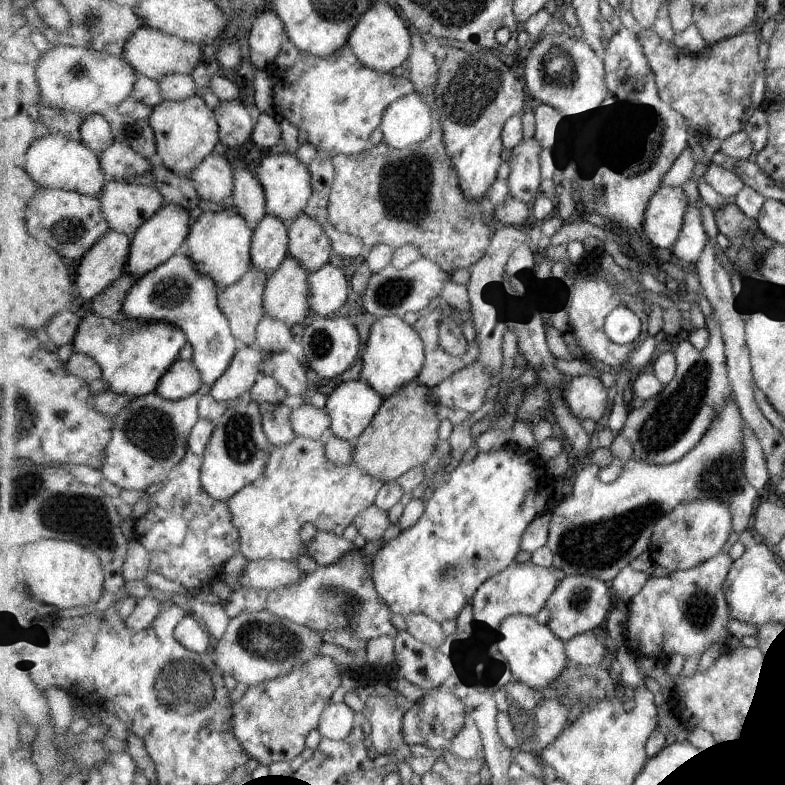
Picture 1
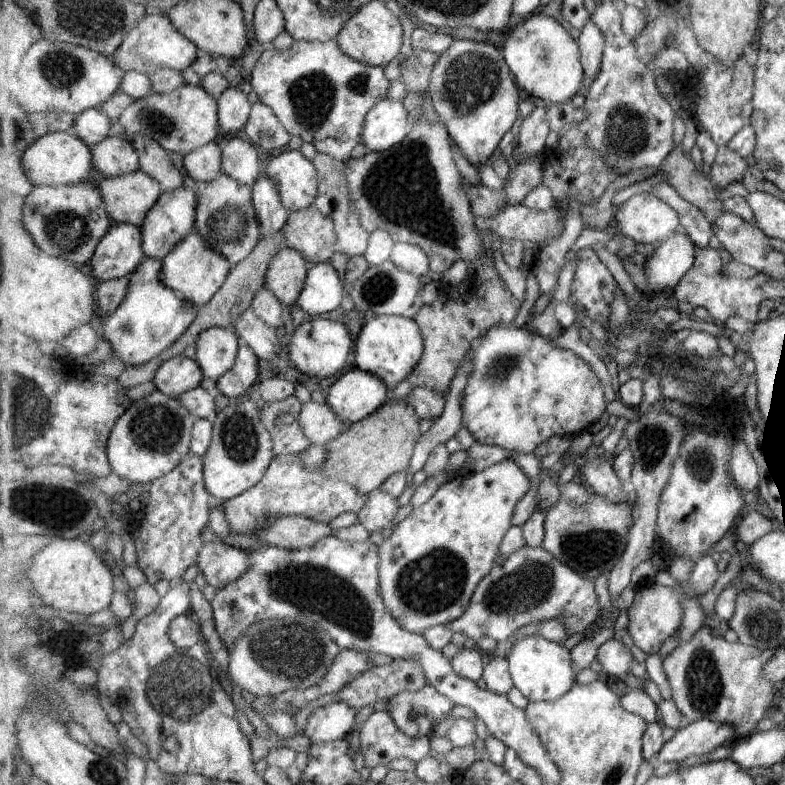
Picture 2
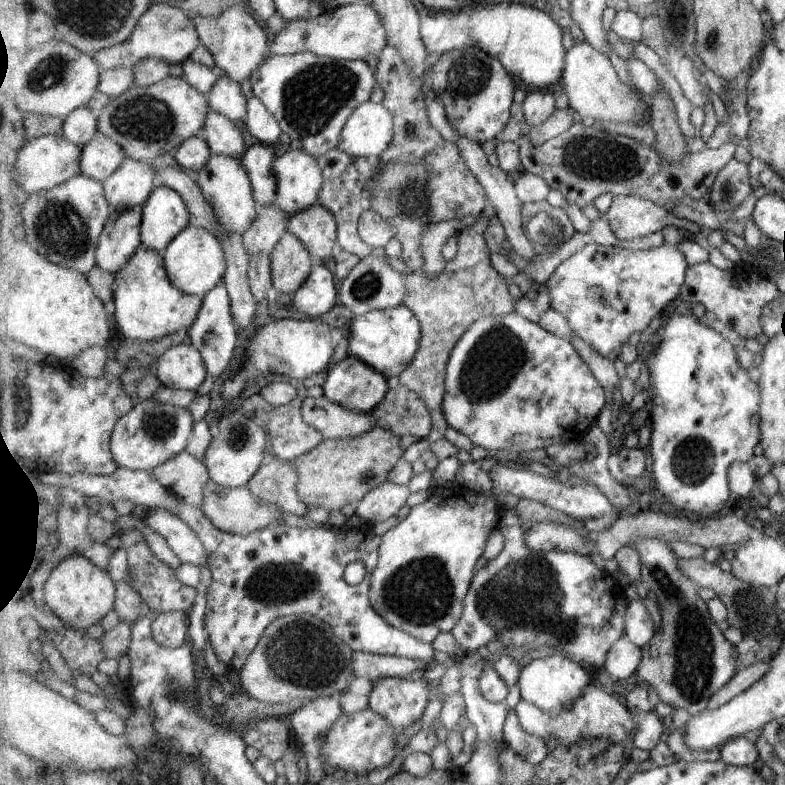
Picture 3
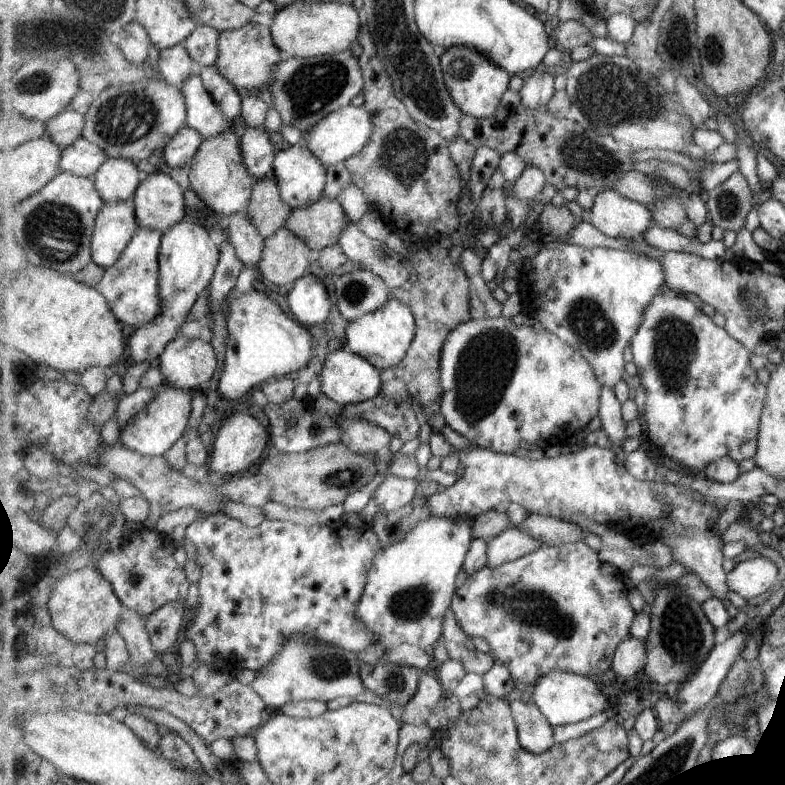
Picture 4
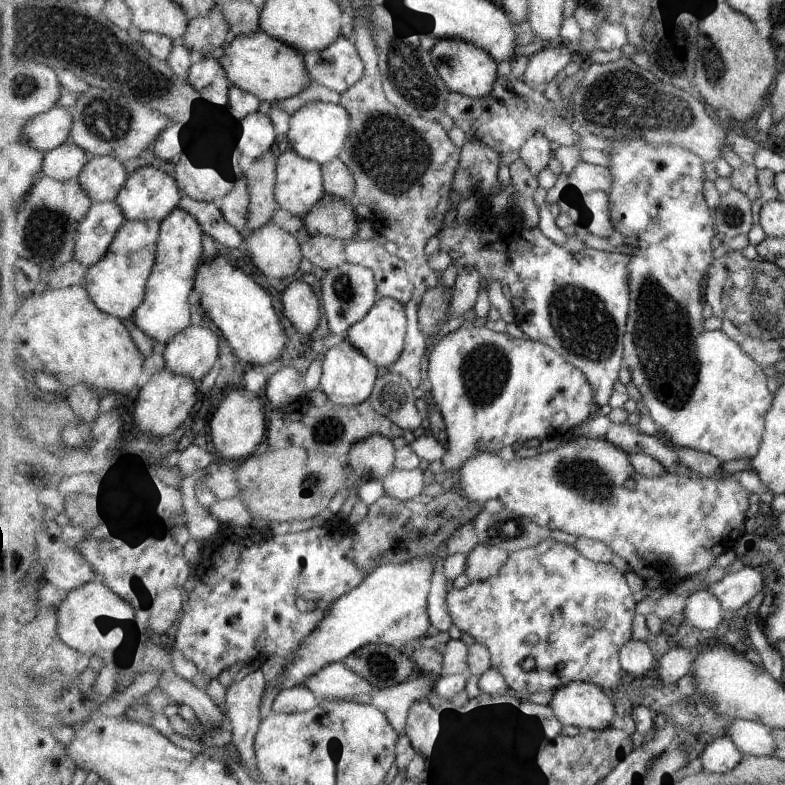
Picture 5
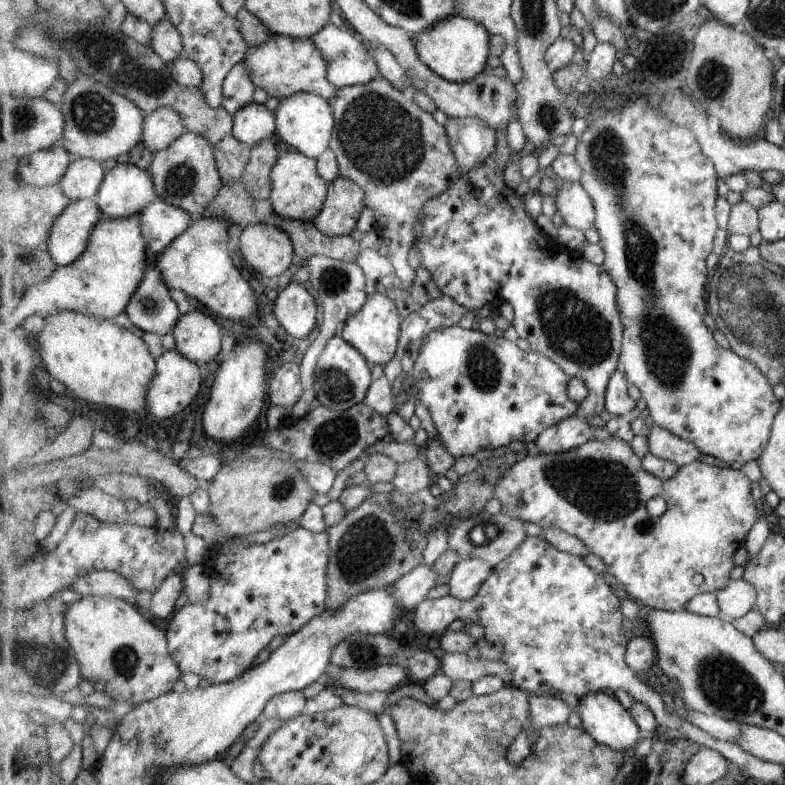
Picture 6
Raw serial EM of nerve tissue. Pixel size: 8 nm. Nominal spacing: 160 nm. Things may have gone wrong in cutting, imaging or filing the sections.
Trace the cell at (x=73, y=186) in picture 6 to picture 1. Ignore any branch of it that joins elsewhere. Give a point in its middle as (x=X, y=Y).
(x=128, y=205)

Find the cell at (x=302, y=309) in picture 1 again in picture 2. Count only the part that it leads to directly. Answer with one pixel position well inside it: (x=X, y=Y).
(x=289, y=270)

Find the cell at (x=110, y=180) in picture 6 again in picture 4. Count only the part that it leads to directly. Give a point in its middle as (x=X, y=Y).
(x=161, y=204)

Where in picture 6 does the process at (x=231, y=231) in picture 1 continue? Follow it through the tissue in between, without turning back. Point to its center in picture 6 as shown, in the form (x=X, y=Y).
(x=187, y=175)

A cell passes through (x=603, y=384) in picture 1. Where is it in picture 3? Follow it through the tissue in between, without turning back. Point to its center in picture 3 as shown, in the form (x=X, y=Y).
(x=512, y=387)

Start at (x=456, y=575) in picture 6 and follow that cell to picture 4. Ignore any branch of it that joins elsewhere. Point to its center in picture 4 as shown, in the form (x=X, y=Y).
(x=513, y=545)

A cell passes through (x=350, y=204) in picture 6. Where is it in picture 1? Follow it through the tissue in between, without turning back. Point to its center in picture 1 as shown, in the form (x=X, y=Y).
(x=309, y=242)

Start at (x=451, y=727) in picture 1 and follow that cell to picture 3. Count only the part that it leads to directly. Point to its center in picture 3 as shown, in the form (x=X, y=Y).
(x=403, y=701)

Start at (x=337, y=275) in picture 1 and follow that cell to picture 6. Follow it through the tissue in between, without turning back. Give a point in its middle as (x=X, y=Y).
(x=296, y=309)

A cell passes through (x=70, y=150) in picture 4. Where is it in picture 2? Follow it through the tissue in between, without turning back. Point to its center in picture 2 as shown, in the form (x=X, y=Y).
(x=116, y=156)

